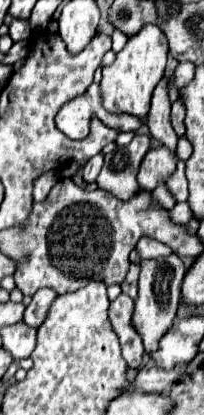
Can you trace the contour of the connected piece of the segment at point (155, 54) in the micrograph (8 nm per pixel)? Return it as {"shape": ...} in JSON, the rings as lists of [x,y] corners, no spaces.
{"shape":[[[149,24],[139,34],[129,38],[125,48],[117,54],[115,62],[103,68],[101,96],[105,110],[111,114],[131,114],[137,118],[147,118],[153,88],[163,78],[165,60],[167,60],[167,38],[165,34],[161,34],[157,26]]]}

